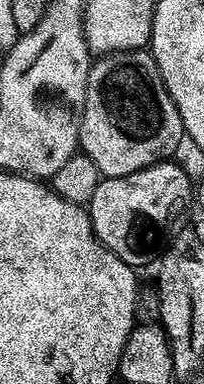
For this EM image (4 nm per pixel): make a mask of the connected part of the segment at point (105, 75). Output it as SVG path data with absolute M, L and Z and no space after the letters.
M134 50L131 52L111 52L100 57L101 60L89 70L89 81L85 87L85 109L81 115L81 134L79 148L84 155L95 162L102 177L126 176L135 174L152 164L168 161L177 152L181 140L186 139L185 127L167 94L167 86L159 74L152 51Z

